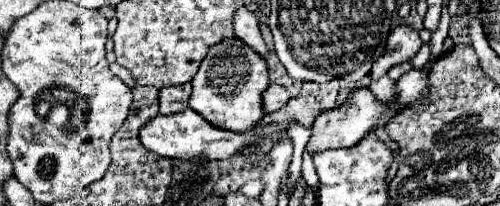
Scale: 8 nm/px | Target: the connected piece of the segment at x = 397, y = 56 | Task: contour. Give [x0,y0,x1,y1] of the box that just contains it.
[371,25,423,79]

